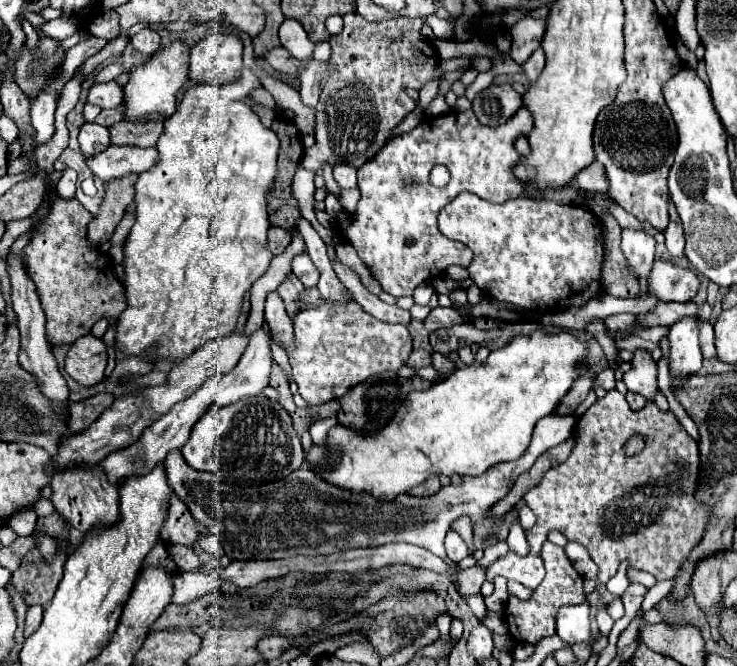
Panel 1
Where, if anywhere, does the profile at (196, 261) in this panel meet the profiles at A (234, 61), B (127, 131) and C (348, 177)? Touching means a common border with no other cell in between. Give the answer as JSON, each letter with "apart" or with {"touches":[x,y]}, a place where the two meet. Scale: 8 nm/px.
{"A":{"touches":[219,84]},"B":{"touches":[161,134]},"C":"apart"}

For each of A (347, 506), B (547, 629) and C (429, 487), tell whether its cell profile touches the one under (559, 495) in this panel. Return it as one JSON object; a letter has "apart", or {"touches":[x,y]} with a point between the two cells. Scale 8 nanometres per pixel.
{"A":{"touches":[574,427]},"B":{"touches":[543,564]},"C":"apart"}

